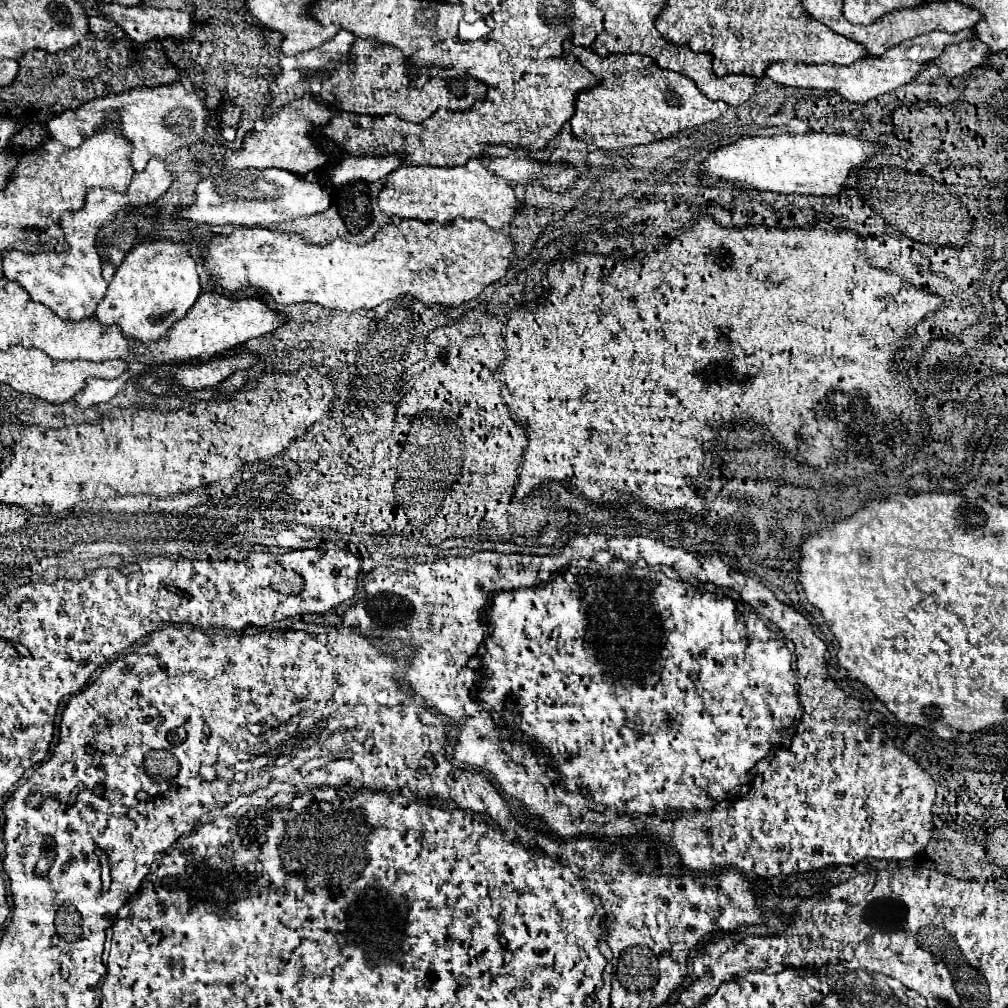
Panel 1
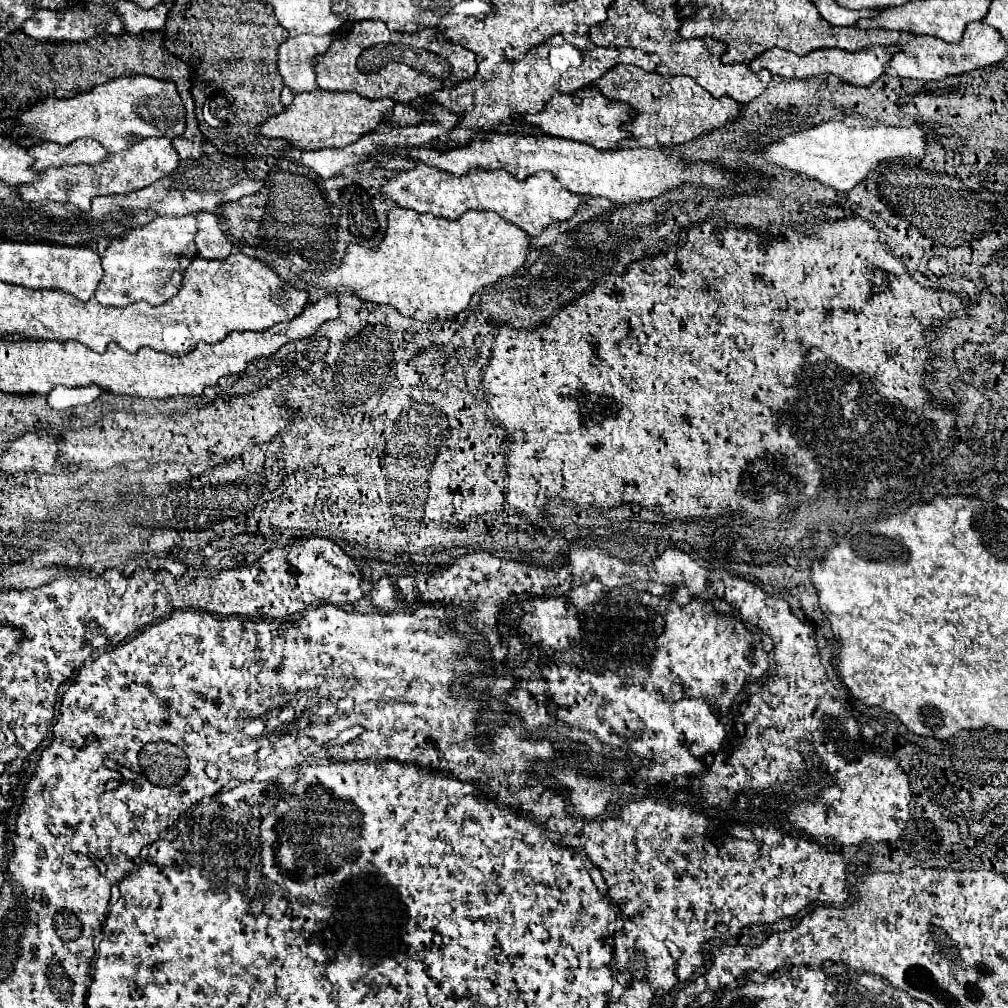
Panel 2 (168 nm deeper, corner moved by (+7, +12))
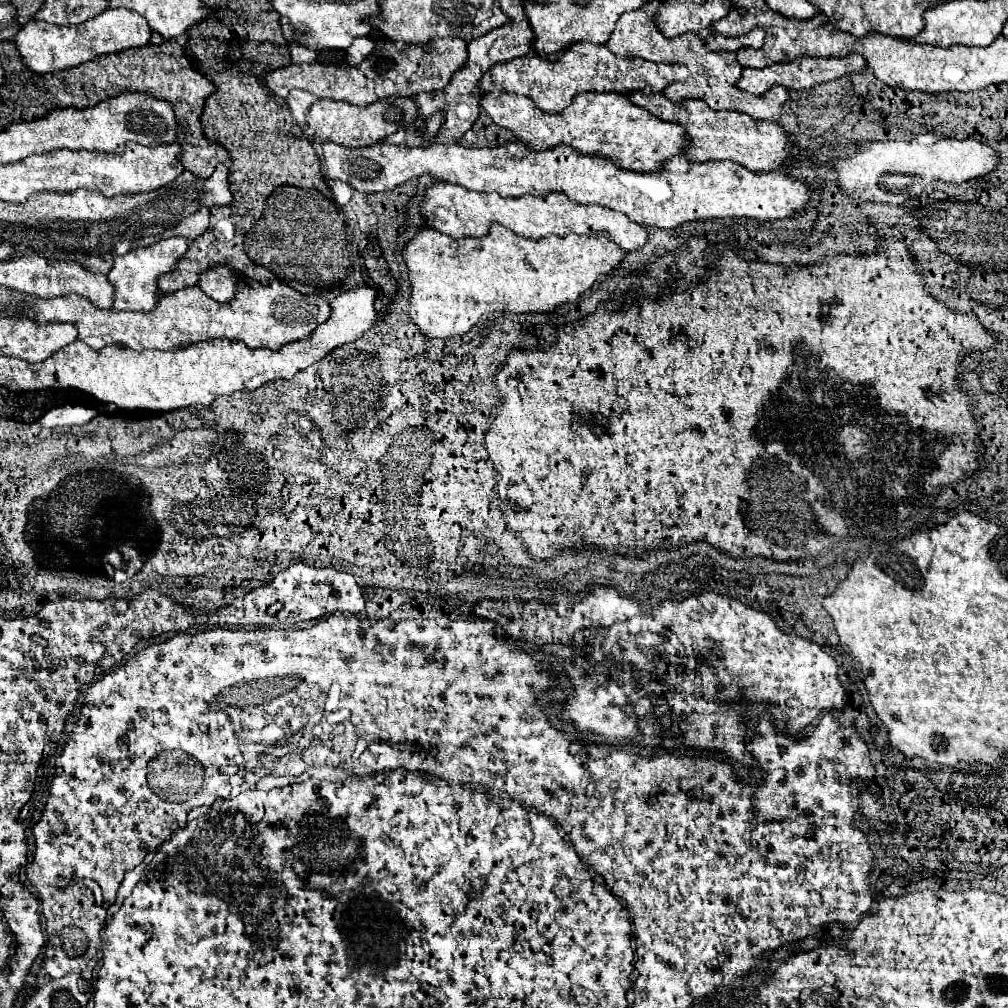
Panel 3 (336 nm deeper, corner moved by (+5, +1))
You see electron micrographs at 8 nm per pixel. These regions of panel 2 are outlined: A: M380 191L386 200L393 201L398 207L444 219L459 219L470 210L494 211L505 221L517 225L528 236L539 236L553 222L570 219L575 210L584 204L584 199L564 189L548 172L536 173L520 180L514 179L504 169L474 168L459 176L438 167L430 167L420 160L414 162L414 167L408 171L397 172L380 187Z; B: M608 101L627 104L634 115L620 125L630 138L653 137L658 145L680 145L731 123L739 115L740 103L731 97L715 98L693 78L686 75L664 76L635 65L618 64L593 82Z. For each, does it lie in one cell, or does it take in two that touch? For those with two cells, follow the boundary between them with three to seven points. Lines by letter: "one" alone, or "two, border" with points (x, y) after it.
A: one
B: one

